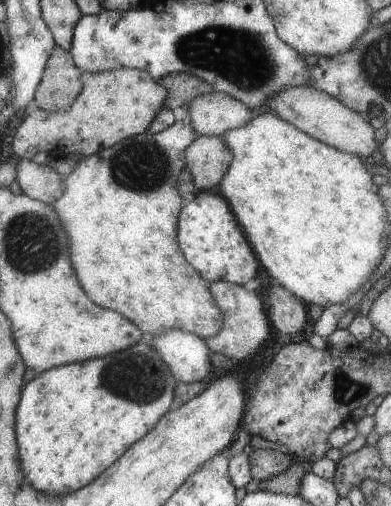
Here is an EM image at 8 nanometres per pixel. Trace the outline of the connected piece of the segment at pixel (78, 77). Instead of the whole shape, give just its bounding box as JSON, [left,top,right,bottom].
[33,46,84,113]

